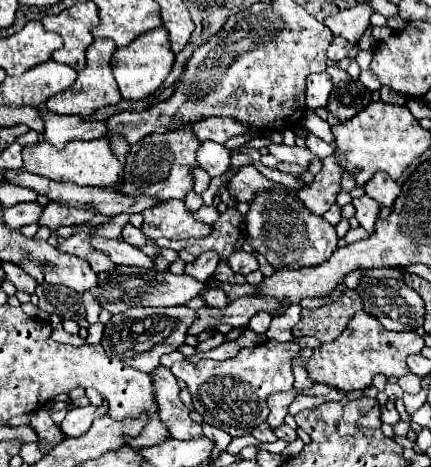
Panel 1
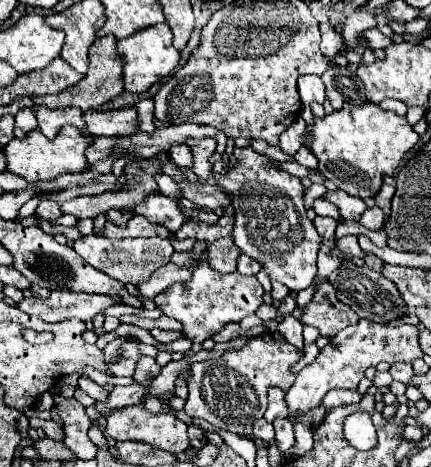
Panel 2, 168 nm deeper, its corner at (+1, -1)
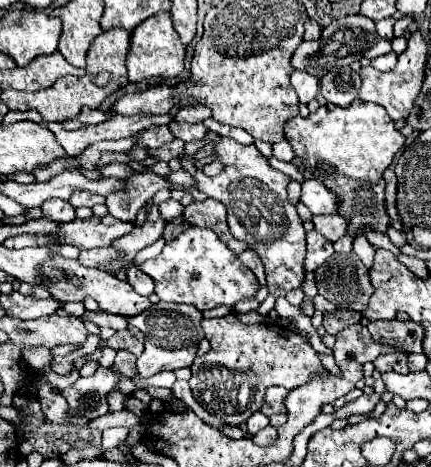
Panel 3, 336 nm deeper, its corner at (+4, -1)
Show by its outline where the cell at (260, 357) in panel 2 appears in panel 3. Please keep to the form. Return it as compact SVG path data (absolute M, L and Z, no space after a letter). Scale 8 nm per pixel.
M227 314L223 318L205 318L203 328L207 332L207 340L211 344L209 352L199 356L195 364L191 364L191 380L189 386L193 390L195 400L213 416L221 418L229 424L245 424L247 418L261 410L265 400L265 390L269 386L285 386L287 390L295 390L303 384L309 384L317 376L329 376L325 366L319 360L319 354L311 348L311 344L297 332L279 326L279 324L243 324L235 314Z

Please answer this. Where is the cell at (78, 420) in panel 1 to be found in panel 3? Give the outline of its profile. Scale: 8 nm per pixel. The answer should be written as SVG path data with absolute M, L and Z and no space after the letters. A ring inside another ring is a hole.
M159 302L155 306L143 310L141 314L129 318L127 322L145 334L145 352L137 358L139 374L135 376L135 380L145 380L163 370L173 372L173 370L191 366L197 356L199 342L205 338L201 320L203 320L203 312L197 310L195 306L167 304L167 302ZM167 346L173 346L173 348L167 348Z

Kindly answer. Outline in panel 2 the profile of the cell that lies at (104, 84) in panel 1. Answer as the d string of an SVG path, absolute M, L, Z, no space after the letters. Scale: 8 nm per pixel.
M104 36L104 38L96 38L94 44L90 46L90 68L78 84L66 88L60 94L48 94L48 96L38 96L38 98L34 96L34 100L36 100L36 104L44 104L52 110L76 106L82 112L88 112L88 110L100 108L104 102L120 96L122 92L124 92L124 88L122 88L122 60L116 54L116 38Z

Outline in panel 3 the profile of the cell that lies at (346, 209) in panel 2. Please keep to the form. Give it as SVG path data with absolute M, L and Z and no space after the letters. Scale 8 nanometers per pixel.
M309 178L301 184L301 202L311 210L313 216L337 212L337 198L319 180Z

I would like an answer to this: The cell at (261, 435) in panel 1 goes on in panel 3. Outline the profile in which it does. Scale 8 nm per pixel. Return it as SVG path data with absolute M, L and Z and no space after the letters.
M255 412L255 414L245 422L249 434L257 434L257 432L259 432L261 428L265 428L267 424L269 424L269 418L267 418L265 414L261 414L261 412Z

